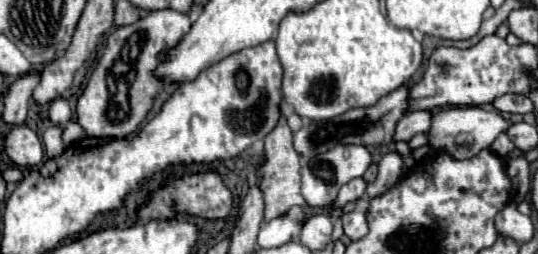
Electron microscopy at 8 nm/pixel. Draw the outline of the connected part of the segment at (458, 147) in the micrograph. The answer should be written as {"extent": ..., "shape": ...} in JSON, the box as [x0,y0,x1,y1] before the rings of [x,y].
{"extent":[429,106,511,160],"shape":[[[475,106],[447,108],[433,116],[433,126],[429,130],[429,146],[433,146],[435,150],[441,148],[441,150],[449,152],[453,158],[463,160],[463,158],[471,158],[471,156],[479,154],[483,148],[489,148],[501,132],[507,132],[509,126],[511,126],[511,122],[507,118],[503,118],[499,112],[487,112],[487,110],[475,108]]]}

